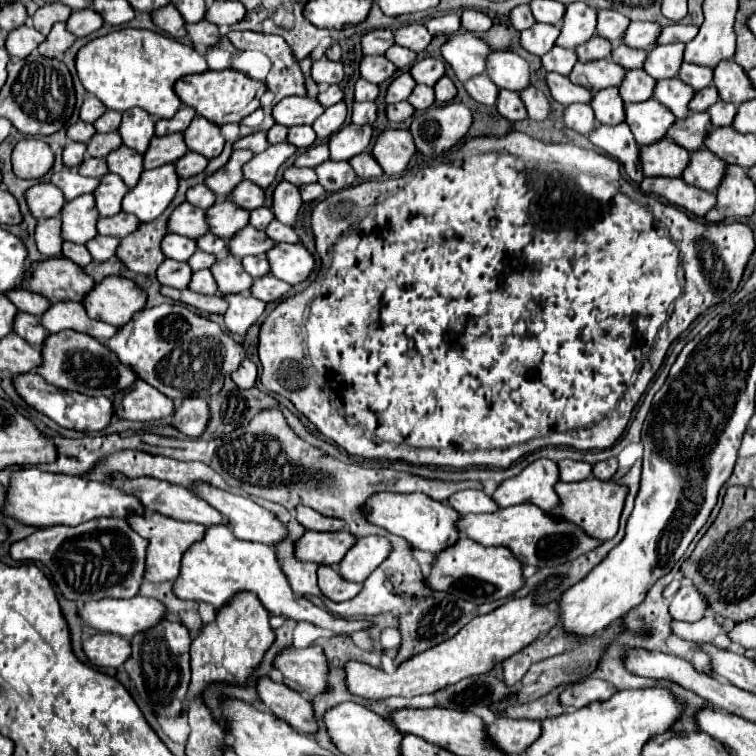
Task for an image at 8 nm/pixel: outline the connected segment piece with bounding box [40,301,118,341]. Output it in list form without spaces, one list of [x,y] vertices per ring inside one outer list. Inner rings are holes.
[[[72,301],[52,303],[50,309],[40,317],[40,321],[48,329],[48,333],[58,333],[58,331],[64,331],[64,329],[72,329],[72,331],[86,333],[86,335],[90,335],[98,341],[114,337],[116,331],[118,331],[118,327],[112,327],[108,323],[90,319],[84,305],[72,303]]]

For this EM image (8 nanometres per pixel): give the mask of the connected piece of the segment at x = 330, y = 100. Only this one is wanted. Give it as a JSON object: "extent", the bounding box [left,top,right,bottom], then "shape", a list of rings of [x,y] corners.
{"extent":[318,85,344,107],"shape":[[[330,85],[326,91],[322,91],[322,93],[318,95],[318,101],[320,101],[320,105],[324,105],[324,107],[336,105],[336,103],[340,103],[342,99],[344,99],[344,91],[342,91],[338,85]]]}

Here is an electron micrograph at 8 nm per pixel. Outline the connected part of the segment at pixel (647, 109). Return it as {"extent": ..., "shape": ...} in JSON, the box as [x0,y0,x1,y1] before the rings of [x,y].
{"extent":[626,99,674,145],"shape":[[[656,99],[626,105],[626,123],[630,125],[638,145],[652,145],[662,141],[674,121],[674,113],[660,105]]]}

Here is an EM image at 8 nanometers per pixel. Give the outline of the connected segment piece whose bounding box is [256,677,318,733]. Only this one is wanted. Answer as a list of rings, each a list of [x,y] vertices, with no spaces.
[[[270,677],[258,679],[258,693],[262,703],[282,721],[292,725],[300,733],[316,733],[318,723],[314,717],[312,703],[296,693],[294,689],[288,689],[282,683],[272,681]]]

